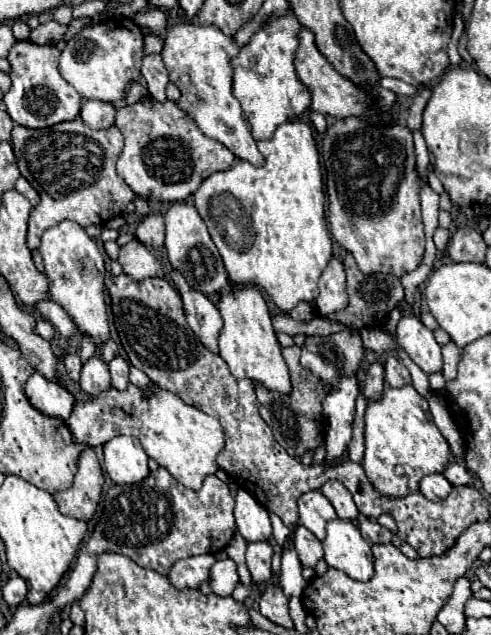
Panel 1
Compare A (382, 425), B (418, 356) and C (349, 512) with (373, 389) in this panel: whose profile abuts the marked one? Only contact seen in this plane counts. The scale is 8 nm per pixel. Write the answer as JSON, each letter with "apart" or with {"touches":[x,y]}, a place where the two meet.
{"A":{"touches":[381,395]},"B":"apart","C":"apart"}

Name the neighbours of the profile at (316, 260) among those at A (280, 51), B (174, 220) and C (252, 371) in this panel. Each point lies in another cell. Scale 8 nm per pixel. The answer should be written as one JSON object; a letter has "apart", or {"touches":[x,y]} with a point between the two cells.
{"A":{"touches":[276,128]},"B":{"touches":[213,241]},"C":{"touches":[248,283]}}

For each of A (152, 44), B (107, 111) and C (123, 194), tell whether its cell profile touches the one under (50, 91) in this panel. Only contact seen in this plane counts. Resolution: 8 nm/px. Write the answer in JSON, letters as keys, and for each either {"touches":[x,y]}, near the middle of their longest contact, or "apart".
{"A":"apart","B":{"touches":[80,108]},"C":{"touches":[45,127]}}

